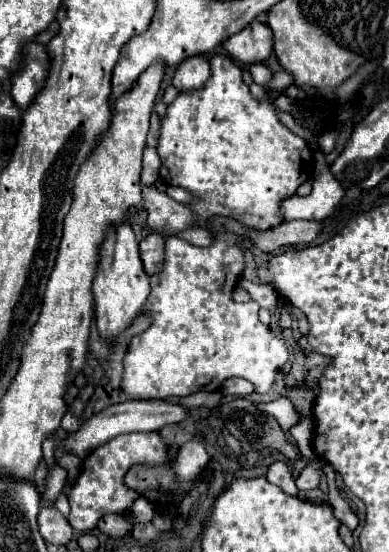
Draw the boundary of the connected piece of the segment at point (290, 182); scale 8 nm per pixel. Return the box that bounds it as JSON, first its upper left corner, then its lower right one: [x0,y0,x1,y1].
[158,56,312,228]

